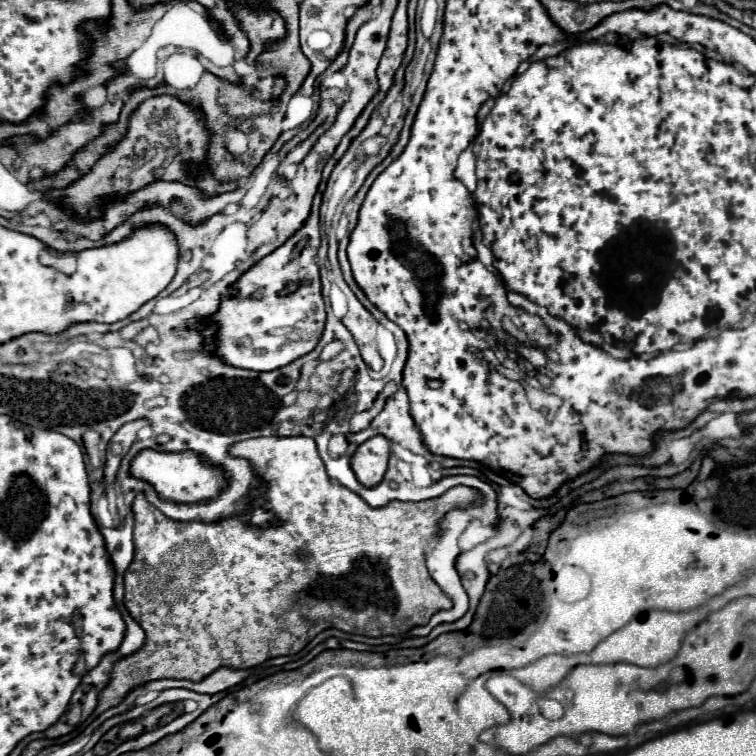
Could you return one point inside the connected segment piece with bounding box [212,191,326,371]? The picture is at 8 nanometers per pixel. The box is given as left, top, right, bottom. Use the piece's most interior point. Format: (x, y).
(267, 325)

